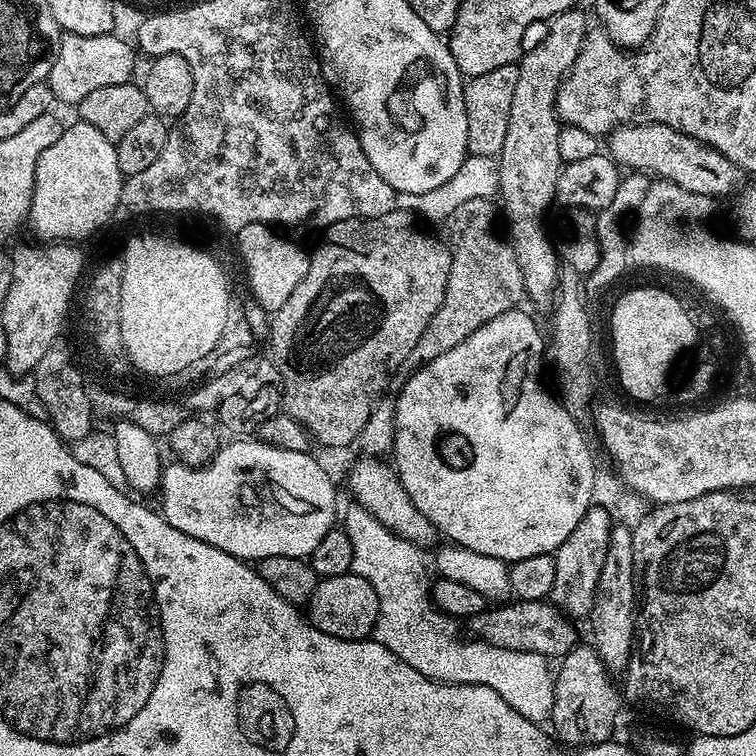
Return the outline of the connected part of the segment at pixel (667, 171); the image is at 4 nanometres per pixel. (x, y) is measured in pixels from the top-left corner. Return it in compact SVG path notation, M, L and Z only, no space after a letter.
M617 124L610 133L610 139L611 157L625 169L628 167L628 170L644 171L661 180L670 180L684 190L709 198L724 196L732 191L735 193L741 187L741 169L730 158L723 156L716 148L698 142L693 136L674 130L668 124Z

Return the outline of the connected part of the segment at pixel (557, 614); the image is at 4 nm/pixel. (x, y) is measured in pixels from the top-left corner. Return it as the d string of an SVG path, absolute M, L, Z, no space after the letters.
M516 600L498 607L500 607L498 610L489 608L482 614L476 614L467 620L466 627L469 630L467 633L473 639L480 639L492 645L502 646L503 649L536 653L548 660L551 660L551 658L554 658L554 660L563 659L564 655L575 648L578 643L576 630L570 624L572 623L571 619L551 601Z

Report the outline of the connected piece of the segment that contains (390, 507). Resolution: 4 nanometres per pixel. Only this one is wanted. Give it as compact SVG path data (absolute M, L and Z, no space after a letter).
M364 454L361 457L361 460L353 462L352 469L348 472L348 488L352 491L353 498L356 499L353 501L359 507L370 510L370 514L374 514L374 518L378 518L378 522L382 522L382 526L394 530L394 534L406 538L421 550L427 549L427 544L438 540L437 530L420 513L418 506L414 506L414 502L410 502L399 476L396 474L395 467L387 459L379 456Z

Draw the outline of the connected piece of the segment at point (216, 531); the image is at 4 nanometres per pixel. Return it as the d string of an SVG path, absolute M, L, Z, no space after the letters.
M236 438L231 442L233 444L225 443L220 451L216 453L214 459L202 468L191 468L179 462L172 462L169 468L167 465L163 469L158 489L158 497L160 496L158 508L166 523L178 530L182 530L182 534L190 534L190 538L198 538L202 542L206 542L226 554L237 556L239 560L245 562L258 562L262 558L270 558L271 556L311 557L314 546L318 546L318 542L322 542L322 538L326 538L326 534L338 520L336 488L332 485L332 480L328 477L327 470L308 452L295 452L294 450L276 448L274 445L264 443L260 438Z

